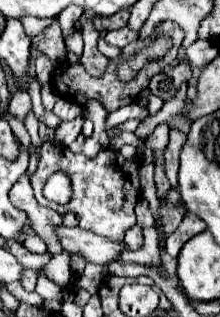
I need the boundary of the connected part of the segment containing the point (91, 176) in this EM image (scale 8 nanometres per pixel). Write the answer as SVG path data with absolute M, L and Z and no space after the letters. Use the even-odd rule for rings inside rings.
M47 141L41 147L41 161L39 161L35 175L31 177L31 185L33 185L35 197L41 205L47 205L61 215L67 211L75 211L79 215L81 229L93 231L95 235L121 243L125 231L135 225L135 205L139 201L141 187L139 187L139 183L135 183L139 179L133 179L133 177L139 175L139 167L141 167L141 159L137 159L137 157L125 159L115 149L101 149L97 153L97 157L85 157L85 155L73 153L67 147L61 147L53 141ZM57 171L63 171L71 179L73 191L81 191L81 195L73 195L71 201L65 205L53 203L43 197L43 187L45 187L47 179Z

